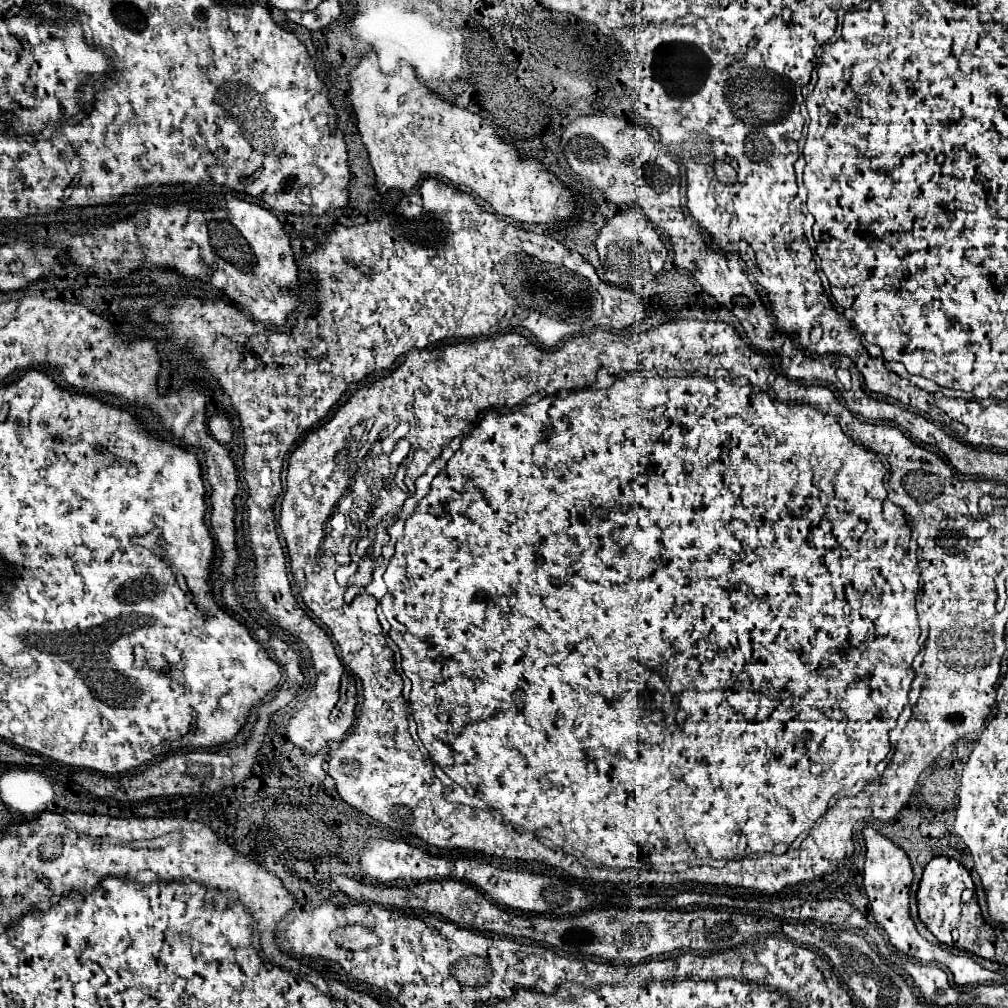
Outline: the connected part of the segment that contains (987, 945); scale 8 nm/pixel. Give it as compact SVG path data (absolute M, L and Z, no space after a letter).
M935 857L923 871L921 885L917 891L919 917L929 927L929 931L945 945L953 945L953 929L959 931L957 947L969 951L977 957L997 961L997 943L1001 943L1001 929L985 923L981 909L977 905L975 885L967 873L967 869L955 861L953 857Z

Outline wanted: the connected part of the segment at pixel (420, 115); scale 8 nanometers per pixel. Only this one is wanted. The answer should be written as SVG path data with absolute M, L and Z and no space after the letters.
M371 51L361 57L361 61L349 73L349 85L349 99L357 113L357 127L361 139L369 149L369 161L375 171L375 187L379 195L387 195L387 191L391 189L411 191L419 183L419 179L437 177L449 179L457 187L471 187L481 199L491 203L497 213L521 223L561 223L571 217L575 209L575 197L559 181L557 175L543 169L537 157L521 157L521 149L501 139L489 119L457 107L445 101L439 93L421 85L415 77L415 71L407 63L401 63L399 71L395 73L381 73L377 53Z

